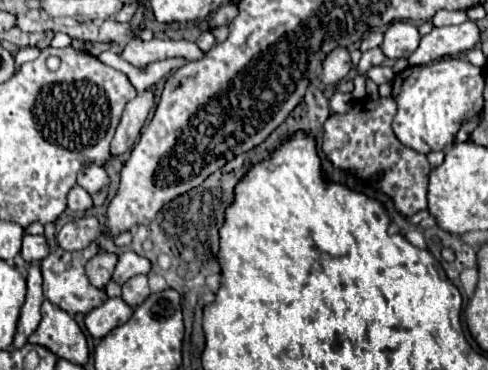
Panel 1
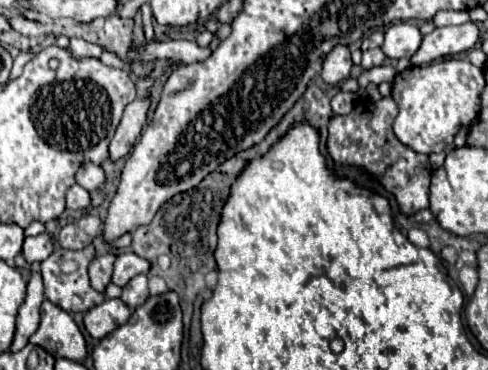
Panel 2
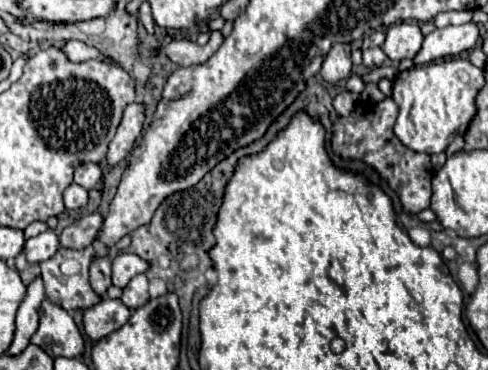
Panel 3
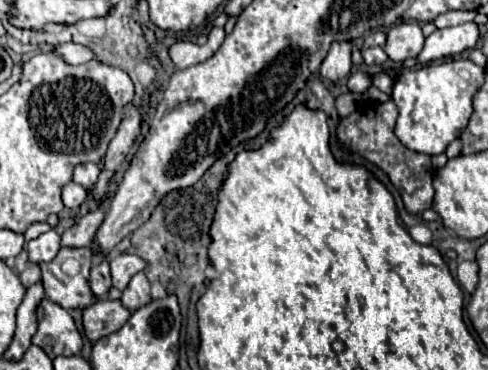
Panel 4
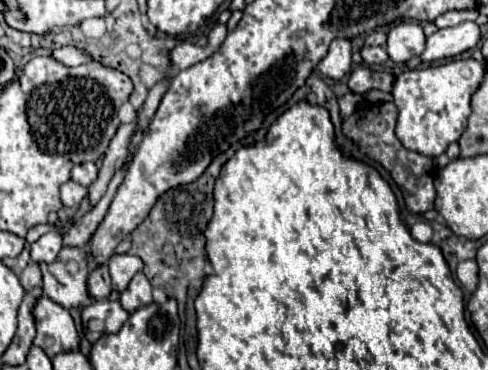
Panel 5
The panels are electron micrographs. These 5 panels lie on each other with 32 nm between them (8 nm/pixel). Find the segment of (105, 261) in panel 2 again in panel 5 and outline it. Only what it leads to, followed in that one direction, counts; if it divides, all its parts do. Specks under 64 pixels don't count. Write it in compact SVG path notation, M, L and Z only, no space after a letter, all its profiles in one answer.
M106 264L94 266L94 268L90 270L88 290L90 290L90 296L96 298L96 300L102 300L102 298L108 298L108 296L110 296L112 286L110 286L110 274L108 274Z

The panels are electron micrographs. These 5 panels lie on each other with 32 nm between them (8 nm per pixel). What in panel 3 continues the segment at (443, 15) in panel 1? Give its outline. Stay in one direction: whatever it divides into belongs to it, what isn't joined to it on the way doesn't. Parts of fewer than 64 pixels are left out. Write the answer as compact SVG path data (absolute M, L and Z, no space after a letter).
M440 12L434 18L436 28L444 28L444 26L452 26L452 24L466 24L472 20L472 12Z

